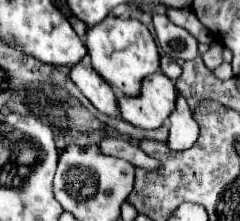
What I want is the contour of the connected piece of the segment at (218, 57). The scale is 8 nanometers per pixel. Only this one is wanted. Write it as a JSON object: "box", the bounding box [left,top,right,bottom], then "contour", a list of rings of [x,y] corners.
{"box":[202,42,223,71],"contour":[[[213,42],[209,50],[202,55],[204,64],[211,71],[213,71],[215,68],[223,63],[222,50],[223,46],[220,43]]]}

